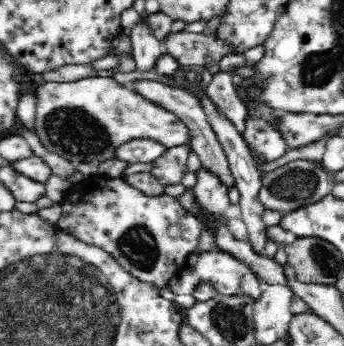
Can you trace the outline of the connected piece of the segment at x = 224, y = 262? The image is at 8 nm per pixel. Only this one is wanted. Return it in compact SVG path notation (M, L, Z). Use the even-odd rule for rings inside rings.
M222 250L204 252L199 255L198 262L192 270L182 269L178 275L168 282L167 286L176 294L192 295L196 287L202 283L208 283L216 289L217 294L226 296L246 295L254 300L260 298L264 284L260 282L257 274L245 263L234 258Z

